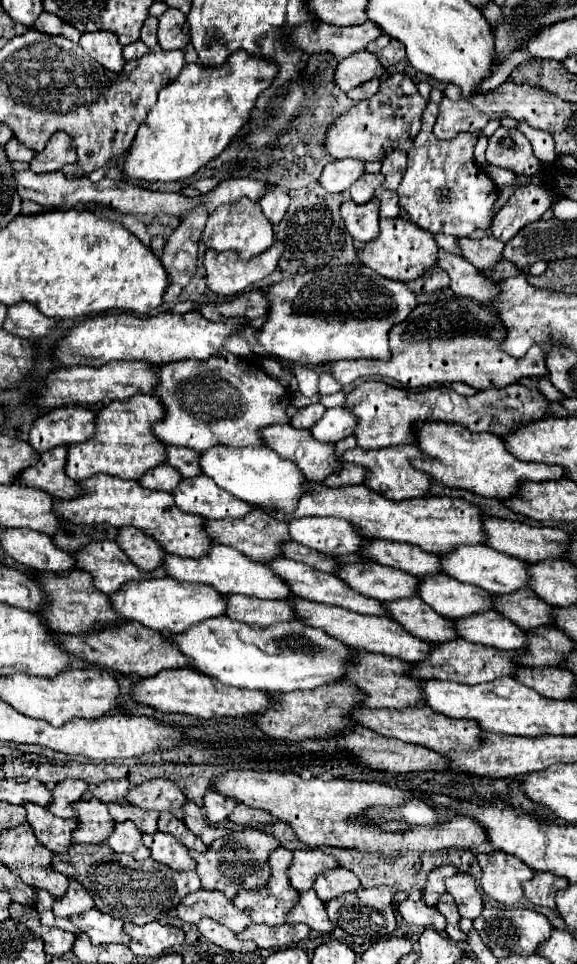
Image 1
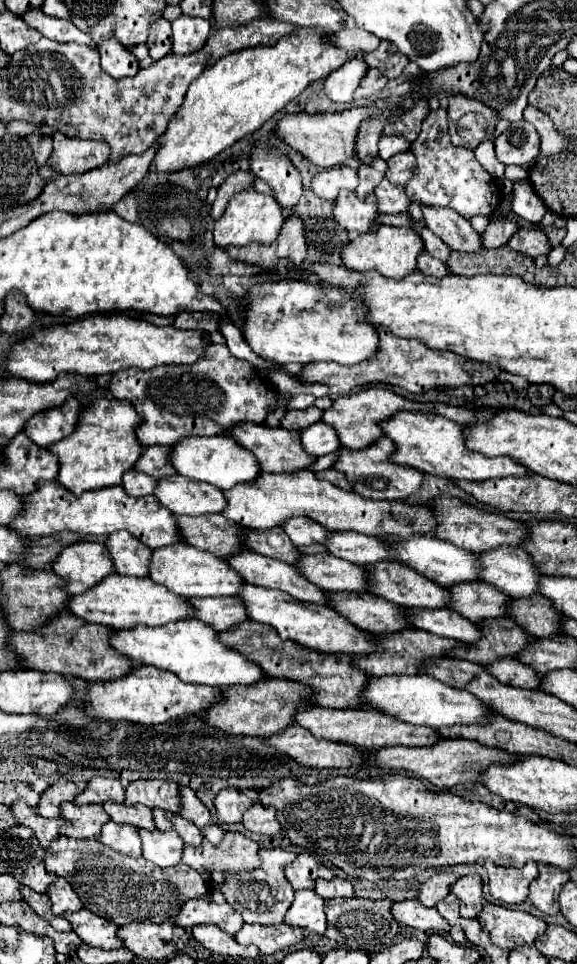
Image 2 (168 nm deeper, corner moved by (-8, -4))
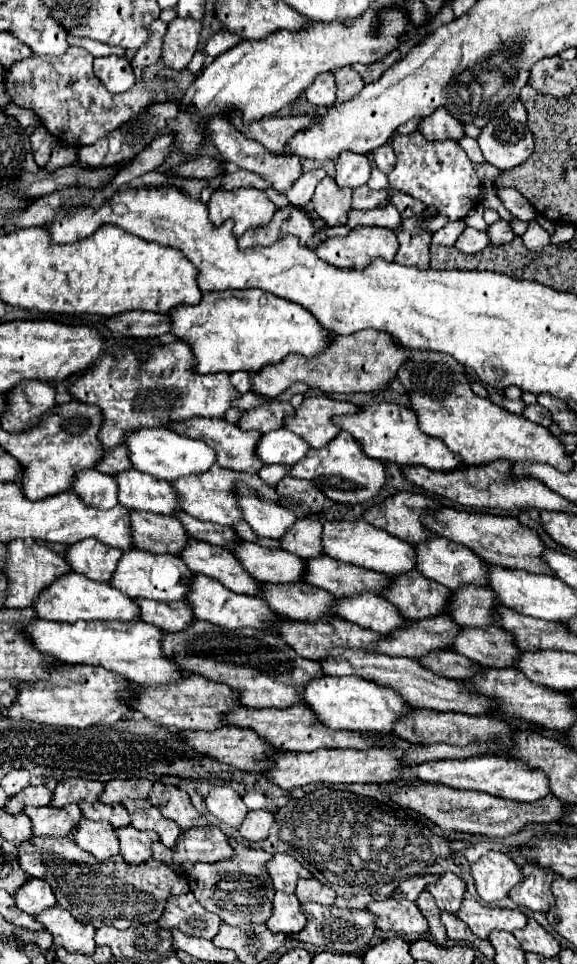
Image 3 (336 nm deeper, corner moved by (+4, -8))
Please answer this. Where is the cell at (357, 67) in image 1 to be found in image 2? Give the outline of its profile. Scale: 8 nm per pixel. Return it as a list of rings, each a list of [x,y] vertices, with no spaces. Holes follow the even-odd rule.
[[[356,56],[348,62],[344,62],[338,70],[330,72],[326,82],[324,82],[324,92],[330,100],[340,102],[340,104],[348,104],[354,90],[358,88],[358,84],[362,82],[362,78],[368,72],[368,64],[364,62],[362,56]]]

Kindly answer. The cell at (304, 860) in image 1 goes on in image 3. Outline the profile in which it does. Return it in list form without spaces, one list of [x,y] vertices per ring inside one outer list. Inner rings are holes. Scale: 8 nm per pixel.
[[[274,854],[266,868],[274,882],[274,890],[282,890],[288,894],[294,892],[298,878],[312,878],[312,874],[288,854]]]

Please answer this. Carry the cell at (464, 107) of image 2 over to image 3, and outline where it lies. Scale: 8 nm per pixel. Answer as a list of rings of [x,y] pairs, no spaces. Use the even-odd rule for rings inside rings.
[[[438,108],[434,114],[426,116],[418,130],[426,140],[460,140],[464,136],[462,122],[450,116],[444,108]]]

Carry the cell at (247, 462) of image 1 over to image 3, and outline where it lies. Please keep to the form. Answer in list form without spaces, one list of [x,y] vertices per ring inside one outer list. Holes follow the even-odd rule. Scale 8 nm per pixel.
[[[138,428],[134,432],[128,432],[124,438],[126,438],[124,446],[128,448],[132,468],[146,472],[146,474],[160,478],[160,480],[172,482],[178,476],[202,474],[202,472],[206,472],[206,468],[216,464],[212,448],[208,448],[200,440],[178,436],[176,432],[172,432],[168,428]]]

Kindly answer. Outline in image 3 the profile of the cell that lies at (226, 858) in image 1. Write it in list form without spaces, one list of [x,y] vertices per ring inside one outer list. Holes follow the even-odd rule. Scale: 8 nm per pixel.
[[[202,826],[202,828],[188,828],[184,830],[178,840],[178,844],[172,848],[172,864],[178,864],[182,870],[190,870],[196,862],[218,862],[224,860],[224,856],[232,856],[234,850],[228,844],[226,834],[218,826]]]

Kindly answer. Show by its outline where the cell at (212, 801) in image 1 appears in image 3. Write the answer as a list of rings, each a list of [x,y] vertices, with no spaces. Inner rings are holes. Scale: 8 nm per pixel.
[[[216,786],[210,790],[210,794],[206,796],[206,806],[208,810],[222,822],[238,828],[244,818],[246,818],[246,804],[242,802],[242,798],[238,796],[238,792],[234,792],[228,786]]]

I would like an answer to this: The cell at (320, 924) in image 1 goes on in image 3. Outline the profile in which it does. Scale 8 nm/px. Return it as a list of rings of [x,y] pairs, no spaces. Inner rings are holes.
[[[276,892],[272,900],[272,916],[266,920],[270,932],[296,934],[306,926],[306,916],[302,916],[300,902],[294,894]]]

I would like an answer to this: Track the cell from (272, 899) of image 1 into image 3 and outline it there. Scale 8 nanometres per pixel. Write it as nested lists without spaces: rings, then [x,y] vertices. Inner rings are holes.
[[[228,838],[230,846],[234,848],[234,856],[226,860],[218,860],[214,864],[196,862],[188,874],[190,892],[196,900],[206,906],[206,910],[220,916],[226,924],[244,924],[244,922],[266,922],[270,916],[270,900],[274,898],[272,880],[266,872],[266,862],[272,854],[264,850],[254,850],[238,842],[236,838]]]

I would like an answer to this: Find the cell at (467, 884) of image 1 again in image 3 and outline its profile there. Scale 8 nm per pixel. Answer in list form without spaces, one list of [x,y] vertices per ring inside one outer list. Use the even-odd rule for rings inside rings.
[[[444,872],[440,876],[438,882],[434,884],[428,884],[426,890],[434,896],[436,900],[436,906],[444,912],[452,912],[456,914],[460,904],[462,904],[462,898],[464,898],[464,892],[466,892],[466,884],[452,872]]]

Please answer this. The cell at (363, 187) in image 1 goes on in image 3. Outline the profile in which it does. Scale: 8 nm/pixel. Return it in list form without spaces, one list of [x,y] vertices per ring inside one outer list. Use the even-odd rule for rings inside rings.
[[[342,152],[336,160],[336,184],[340,188],[358,188],[364,186],[370,178],[370,162],[364,154]]]

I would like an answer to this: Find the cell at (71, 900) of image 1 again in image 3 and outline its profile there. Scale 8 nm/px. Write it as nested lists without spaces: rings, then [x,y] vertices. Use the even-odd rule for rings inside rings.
[[[28,878],[14,894],[14,900],[22,912],[28,912],[32,916],[34,912],[42,912],[42,908],[56,906],[56,898],[50,884],[46,884],[46,880],[40,878],[38,880]]]

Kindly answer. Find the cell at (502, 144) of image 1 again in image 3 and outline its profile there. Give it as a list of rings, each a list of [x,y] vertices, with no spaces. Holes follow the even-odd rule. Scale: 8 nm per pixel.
[[[502,116],[482,128],[478,146],[486,162],[500,170],[510,170],[528,160],[534,150],[534,136],[526,124]]]

